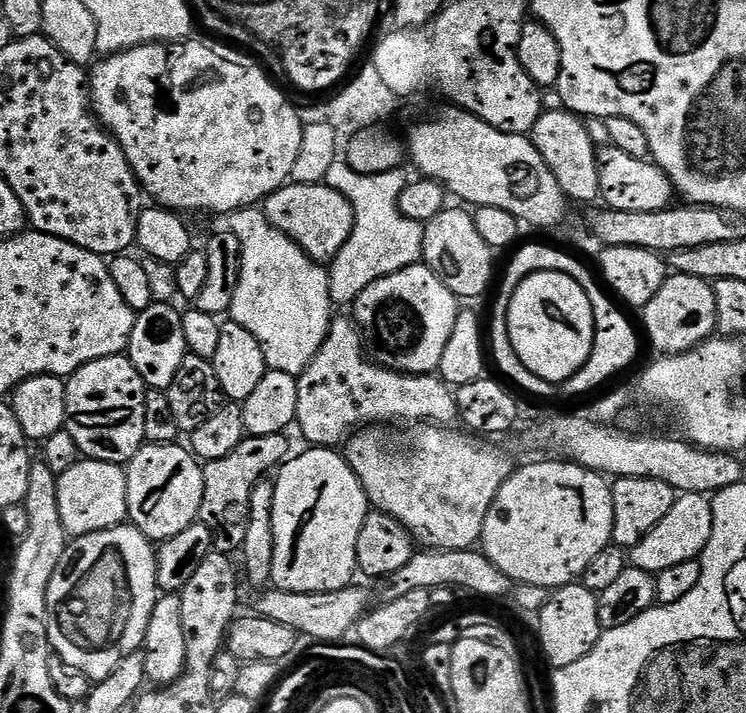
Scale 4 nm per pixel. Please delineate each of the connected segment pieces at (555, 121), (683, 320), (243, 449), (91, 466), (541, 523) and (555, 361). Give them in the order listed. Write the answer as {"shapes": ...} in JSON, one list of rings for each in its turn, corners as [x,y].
{"shapes":[[[[559,110],[560,112],[541,111],[538,122],[534,122],[530,139],[533,146],[538,150],[538,154],[542,154],[542,162],[546,162],[546,166],[550,166],[550,174],[554,174],[554,178],[558,182],[558,186],[562,186],[564,195],[569,201],[576,202],[581,200],[582,203],[588,204],[591,200],[594,202],[600,200],[600,183],[598,182],[598,144],[592,141],[592,136],[588,133],[588,128],[583,119],[577,116],[575,112],[567,110]]],[[[677,272],[669,275],[666,282],[662,282],[662,290],[650,298],[650,302],[642,310],[644,316],[644,328],[646,340],[652,343],[652,348],[660,356],[677,356],[683,352],[689,352],[704,343],[705,340],[713,339],[716,327],[716,295],[712,284],[702,278],[690,278],[690,274]]],[[[282,432],[248,436],[238,446],[234,446],[226,458],[209,460],[203,465],[204,493],[198,520],[206,526],[206,530],[210,530],[215,551],[239,553],[240,547],[246,542],[246,526],[250,526],[250,494],[254,494],[254,486],[260,480],[289,459],[288,438]]],[[[82,458],[70,470],[58,478],[58,511],[62,514],[62,526],[66,526],[69,537],[75,538],[94,534],[98,530],[113,528],[128,520],[128,503],[126,502],[127,471],[121,465]]],[[[540,458],[537,464],[528,464],[525,468],[517,467],[513,471],[512,477],[498,490],[494,502],[484,519],[482,534],[480,535],[480,544],[485,556],[502,570],[517,585],[527,586],[529,588],[546,588],[555,590],[566,586],[567,584],[579,581],[583,577],[586,565],[598,555],[600,551],[608,544],[612,543],[612,531],[614,530],[614,502],[612,501],[612,486],[605,477],[599,472],[592,472],[588,468],[583,468],[581,464],[571,463],[563,458]]],[[[535,272],[532,276],[527,276],[518,286],[518,290],[514,290],[514,294],[508,297],[508,337],[514,346],[514,354],[518,354],[518,358],[526,366],[526,370],[530,370],[534,376],[542,378],[546,384],[563,384],[571,376],[578,374],[578,370],[582,370],[582,366],[592,353],[595,333],[596,323],[594,322],[594,310],[590,306],[590,298],[586,298],[586,290],[582,290],[582,286],[578,286],[578,282],[574,282],[574,278],[570,278],[566,274],[561,272]]]]}

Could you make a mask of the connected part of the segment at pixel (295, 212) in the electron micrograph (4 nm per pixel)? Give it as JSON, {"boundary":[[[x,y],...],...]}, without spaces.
{"boundary":[[[289,182],[276,192],[271,192],[263,201],[264,217],[286,238],[290,238],[310,259],[330,262],[346,246],[350,230],[354,230],[354,210],[352,203],[327,182],[320,184],[295,184]]]}

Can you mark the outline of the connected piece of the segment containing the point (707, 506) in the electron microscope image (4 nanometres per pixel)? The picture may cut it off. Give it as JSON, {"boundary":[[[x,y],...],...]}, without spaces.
{"boundary":[[[702,494],[677,495],[674,506],[666,513],[666,518],[638,542],[630,550],[631,567],[659,574],[662,570],[670,570],[670,566],[679,566],[682,562],[690,562],[704,555],[704,547],[712,537],[714,514],[712,502],[708,496]]]}

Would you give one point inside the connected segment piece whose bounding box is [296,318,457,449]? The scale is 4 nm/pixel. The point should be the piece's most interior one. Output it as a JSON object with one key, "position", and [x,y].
{"position":[341,392]}

